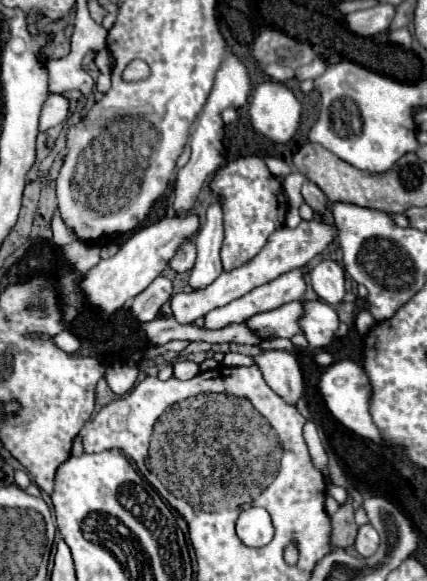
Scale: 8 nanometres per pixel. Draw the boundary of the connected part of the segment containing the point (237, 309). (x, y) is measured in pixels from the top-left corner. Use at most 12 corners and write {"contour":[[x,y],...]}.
{"contour":[[301,270],[251,290],[205,316],[205,330],[247,318],[301,300]]}

